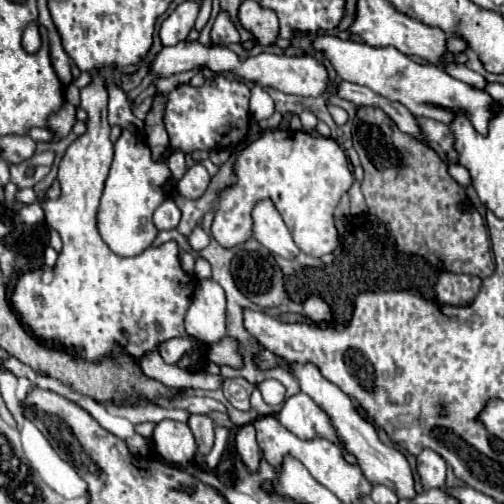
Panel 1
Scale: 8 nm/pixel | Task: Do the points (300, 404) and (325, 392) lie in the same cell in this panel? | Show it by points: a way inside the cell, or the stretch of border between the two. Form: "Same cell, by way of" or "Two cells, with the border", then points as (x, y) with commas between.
Two cells, with the border (301, 391), (312, 398), (328, 414), (337, 433), (343, 440), (344, 446), (359, 459), (359, 465)

